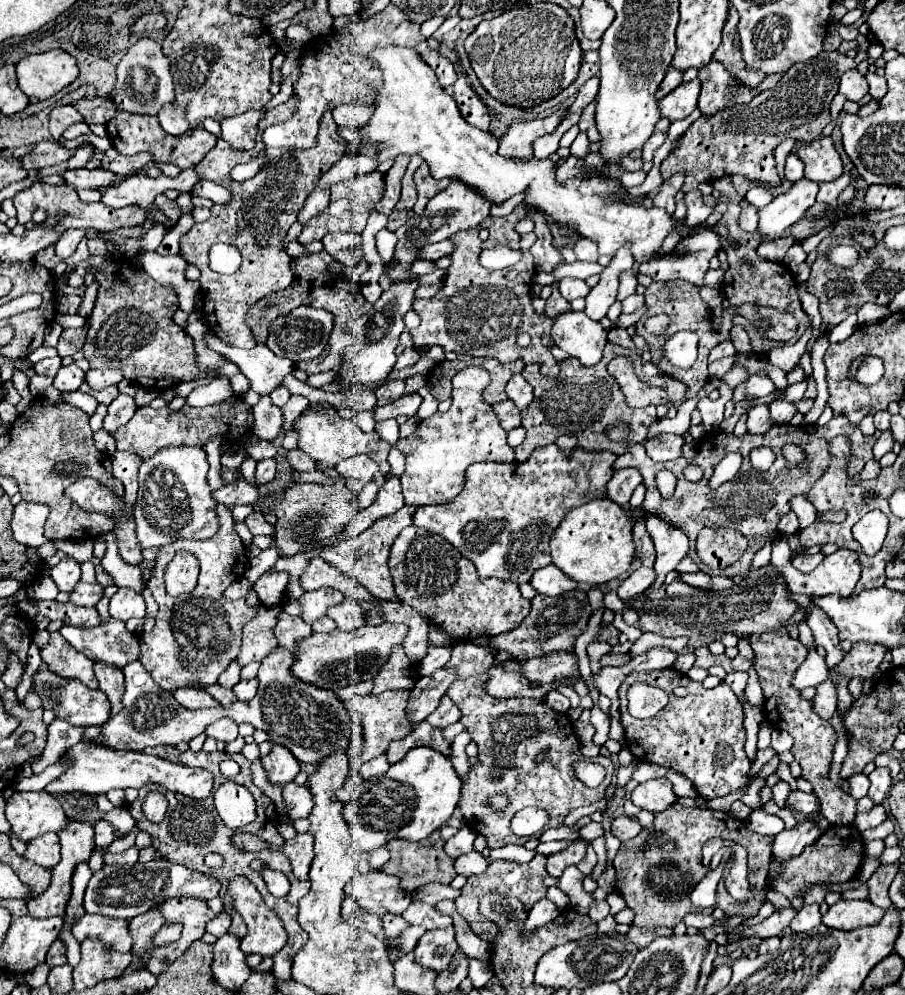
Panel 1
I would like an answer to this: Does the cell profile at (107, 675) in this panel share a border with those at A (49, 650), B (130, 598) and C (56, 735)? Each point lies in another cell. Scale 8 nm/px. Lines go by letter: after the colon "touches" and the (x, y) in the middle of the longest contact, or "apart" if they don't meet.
A: touches (94, 675)
B: apart
C: apart

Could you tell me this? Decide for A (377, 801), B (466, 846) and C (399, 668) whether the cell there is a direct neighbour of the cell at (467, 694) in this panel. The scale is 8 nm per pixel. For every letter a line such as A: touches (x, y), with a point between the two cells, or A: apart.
A: touches (459, 794)
B: touches (472, 828)
C: apart

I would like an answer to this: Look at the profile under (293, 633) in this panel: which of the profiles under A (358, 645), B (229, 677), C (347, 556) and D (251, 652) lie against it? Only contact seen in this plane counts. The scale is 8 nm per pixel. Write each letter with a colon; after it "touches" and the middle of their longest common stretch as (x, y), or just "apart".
A: touches (301, 640)
B: apart
C: apart
D: touches (274, 629)

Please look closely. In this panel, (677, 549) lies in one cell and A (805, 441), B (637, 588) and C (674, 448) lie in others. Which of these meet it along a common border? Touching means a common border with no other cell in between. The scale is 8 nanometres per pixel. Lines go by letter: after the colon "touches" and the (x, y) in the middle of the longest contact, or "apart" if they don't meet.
A: touches (673, 527)
B: touches (654, 579)
C: apart

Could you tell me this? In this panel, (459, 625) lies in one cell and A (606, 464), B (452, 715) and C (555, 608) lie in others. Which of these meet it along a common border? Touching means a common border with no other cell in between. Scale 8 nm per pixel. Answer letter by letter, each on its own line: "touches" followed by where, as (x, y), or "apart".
A: touches (464, 556)
B: apart
C: touches (518, 625)

